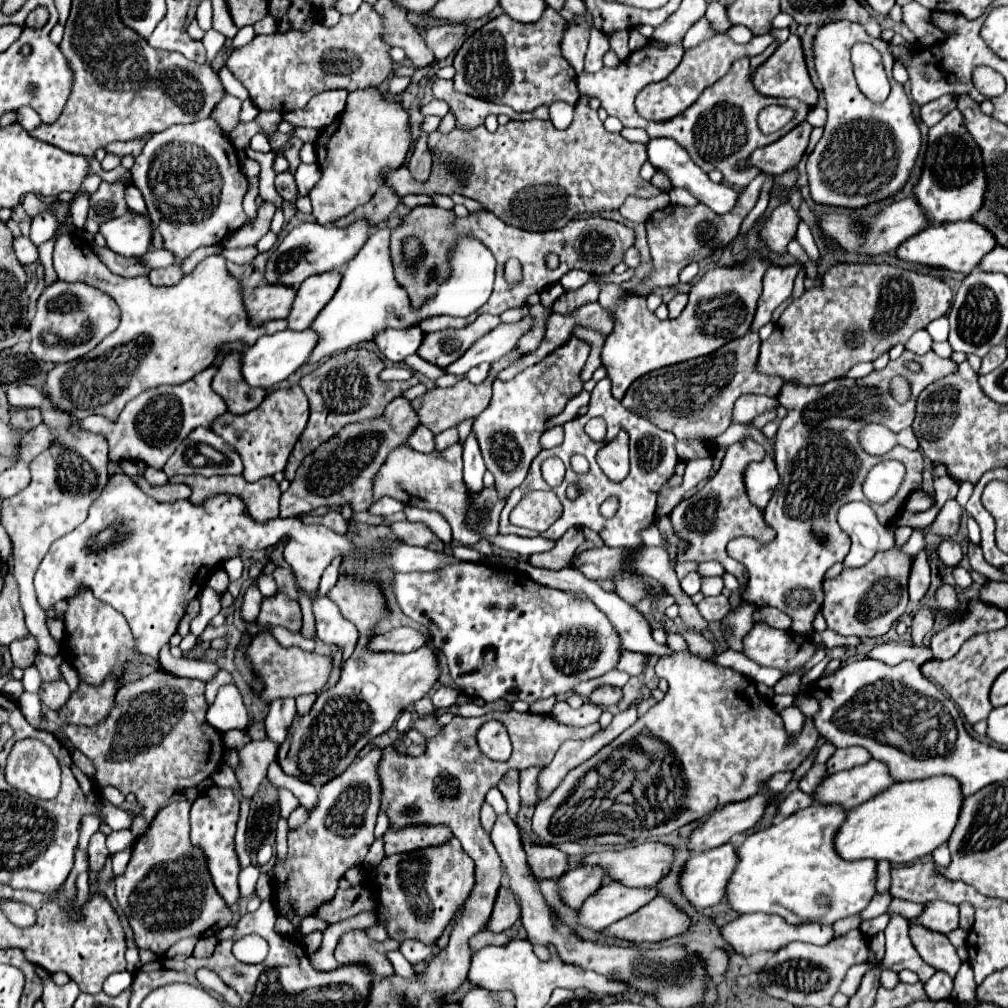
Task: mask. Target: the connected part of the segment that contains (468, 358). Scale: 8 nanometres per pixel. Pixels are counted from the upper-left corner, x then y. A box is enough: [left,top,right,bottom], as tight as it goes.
[445,316,535,376]

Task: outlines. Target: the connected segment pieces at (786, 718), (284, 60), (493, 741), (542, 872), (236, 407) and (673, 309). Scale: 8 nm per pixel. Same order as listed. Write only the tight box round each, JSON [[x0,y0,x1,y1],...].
[[781,706,805,734],[226,2,393,114],[477,720,511,762],[523,832,569,880],[211,352,267,414],[667,294,687,318]]

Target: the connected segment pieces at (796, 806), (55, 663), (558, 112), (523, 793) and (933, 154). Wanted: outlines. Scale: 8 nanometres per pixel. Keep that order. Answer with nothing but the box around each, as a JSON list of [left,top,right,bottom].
[[779,790,813,816],[35,654,61,682],[549,100,573,130],[519,768,541,804],[913,108,987,224]]

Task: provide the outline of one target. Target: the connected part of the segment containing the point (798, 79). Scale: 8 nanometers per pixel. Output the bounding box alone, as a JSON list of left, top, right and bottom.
[753,32,819,106]

